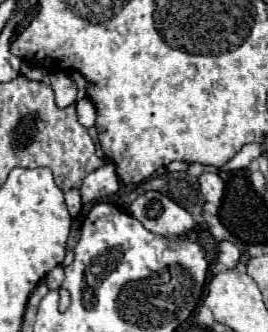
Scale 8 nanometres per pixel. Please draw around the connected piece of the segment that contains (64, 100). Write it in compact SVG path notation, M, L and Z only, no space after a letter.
M51 73L49 83L55 91L55 105L59 109L65 109L77 101L77 85L65 73Z

